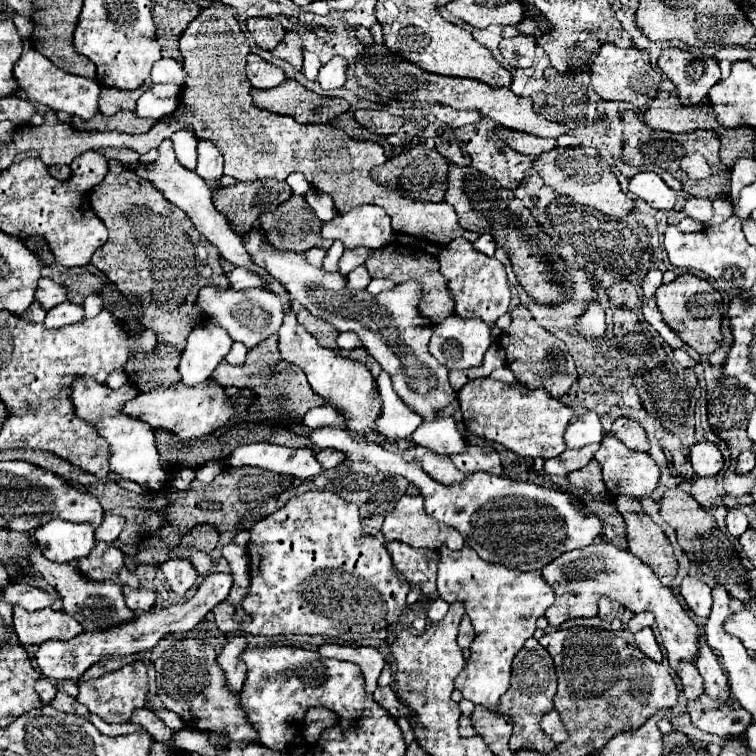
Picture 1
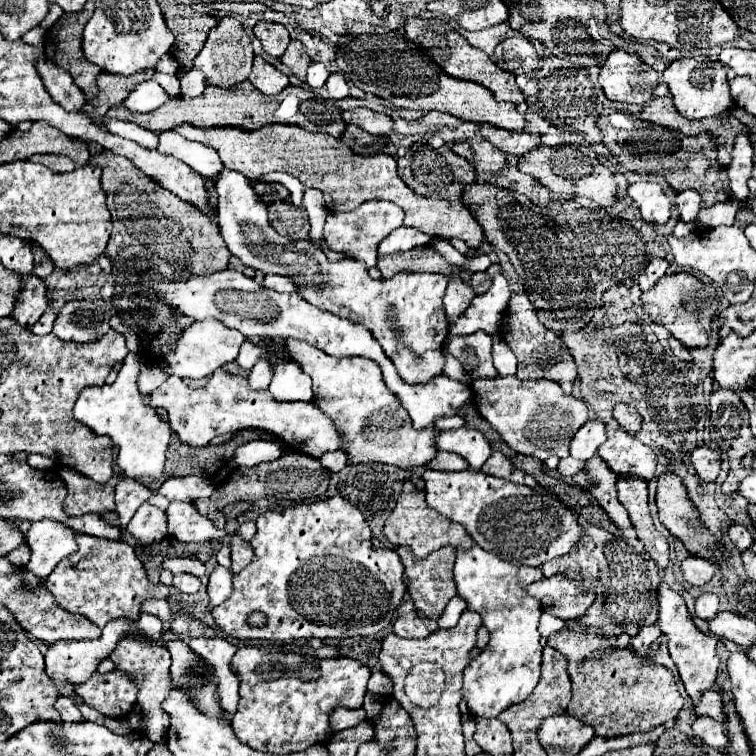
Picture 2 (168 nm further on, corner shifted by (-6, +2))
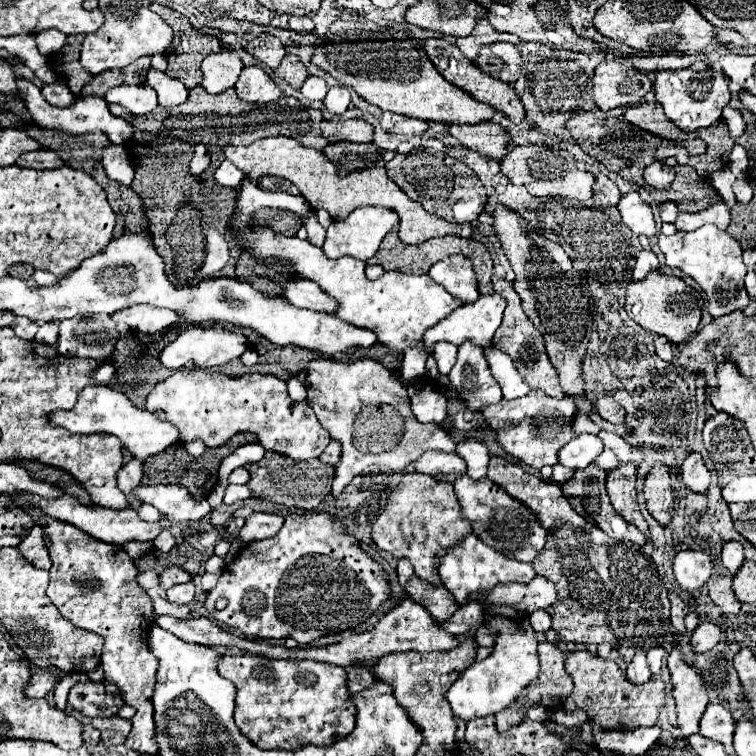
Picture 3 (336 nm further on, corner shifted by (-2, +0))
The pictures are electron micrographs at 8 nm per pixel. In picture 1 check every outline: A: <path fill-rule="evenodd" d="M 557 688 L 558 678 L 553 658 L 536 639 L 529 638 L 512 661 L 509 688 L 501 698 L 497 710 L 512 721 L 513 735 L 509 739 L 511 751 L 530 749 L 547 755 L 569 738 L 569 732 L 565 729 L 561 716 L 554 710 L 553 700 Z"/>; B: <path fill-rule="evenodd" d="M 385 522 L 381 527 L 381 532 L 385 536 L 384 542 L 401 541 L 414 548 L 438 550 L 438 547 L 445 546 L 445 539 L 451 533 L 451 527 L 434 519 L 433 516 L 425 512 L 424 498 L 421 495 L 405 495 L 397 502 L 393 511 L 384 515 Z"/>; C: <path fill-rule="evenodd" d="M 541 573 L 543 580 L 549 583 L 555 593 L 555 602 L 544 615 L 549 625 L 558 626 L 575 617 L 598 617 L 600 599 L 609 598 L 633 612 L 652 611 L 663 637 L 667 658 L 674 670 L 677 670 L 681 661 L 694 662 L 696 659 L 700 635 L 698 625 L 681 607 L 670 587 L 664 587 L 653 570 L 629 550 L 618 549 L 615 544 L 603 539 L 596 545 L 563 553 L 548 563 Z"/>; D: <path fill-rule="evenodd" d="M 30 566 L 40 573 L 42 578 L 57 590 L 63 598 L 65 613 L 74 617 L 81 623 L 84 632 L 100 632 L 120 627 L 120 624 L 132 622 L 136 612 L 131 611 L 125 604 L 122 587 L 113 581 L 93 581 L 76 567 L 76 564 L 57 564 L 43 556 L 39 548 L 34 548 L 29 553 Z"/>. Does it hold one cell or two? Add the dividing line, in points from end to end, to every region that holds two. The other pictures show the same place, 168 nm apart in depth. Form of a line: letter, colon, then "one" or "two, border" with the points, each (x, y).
A: two, border (553, 710), (549, 710), (541, 718), (539, 726), (558, 743)
B: one
C: one
D: one

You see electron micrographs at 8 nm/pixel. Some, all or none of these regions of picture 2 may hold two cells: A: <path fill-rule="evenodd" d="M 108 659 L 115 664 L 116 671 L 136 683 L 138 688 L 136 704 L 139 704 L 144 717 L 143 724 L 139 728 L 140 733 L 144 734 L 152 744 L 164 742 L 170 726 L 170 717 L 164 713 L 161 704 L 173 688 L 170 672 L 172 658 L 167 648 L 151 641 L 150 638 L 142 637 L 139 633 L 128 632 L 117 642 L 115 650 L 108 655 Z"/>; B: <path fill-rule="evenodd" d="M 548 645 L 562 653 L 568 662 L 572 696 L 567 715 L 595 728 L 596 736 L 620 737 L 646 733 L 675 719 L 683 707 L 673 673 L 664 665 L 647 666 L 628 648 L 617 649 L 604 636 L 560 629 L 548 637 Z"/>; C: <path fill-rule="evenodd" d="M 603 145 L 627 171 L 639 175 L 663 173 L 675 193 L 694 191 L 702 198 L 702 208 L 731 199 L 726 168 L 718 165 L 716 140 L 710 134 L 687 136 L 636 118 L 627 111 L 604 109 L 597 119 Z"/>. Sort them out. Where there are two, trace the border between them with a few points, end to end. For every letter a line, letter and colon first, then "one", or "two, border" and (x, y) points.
A: one
B: one
C: one

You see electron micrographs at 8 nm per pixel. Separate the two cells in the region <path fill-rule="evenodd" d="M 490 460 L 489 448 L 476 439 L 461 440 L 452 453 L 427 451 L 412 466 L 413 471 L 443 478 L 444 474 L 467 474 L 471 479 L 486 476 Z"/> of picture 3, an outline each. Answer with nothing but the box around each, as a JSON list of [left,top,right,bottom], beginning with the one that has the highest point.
[[455,439,490,479],[412,451,466,478]]

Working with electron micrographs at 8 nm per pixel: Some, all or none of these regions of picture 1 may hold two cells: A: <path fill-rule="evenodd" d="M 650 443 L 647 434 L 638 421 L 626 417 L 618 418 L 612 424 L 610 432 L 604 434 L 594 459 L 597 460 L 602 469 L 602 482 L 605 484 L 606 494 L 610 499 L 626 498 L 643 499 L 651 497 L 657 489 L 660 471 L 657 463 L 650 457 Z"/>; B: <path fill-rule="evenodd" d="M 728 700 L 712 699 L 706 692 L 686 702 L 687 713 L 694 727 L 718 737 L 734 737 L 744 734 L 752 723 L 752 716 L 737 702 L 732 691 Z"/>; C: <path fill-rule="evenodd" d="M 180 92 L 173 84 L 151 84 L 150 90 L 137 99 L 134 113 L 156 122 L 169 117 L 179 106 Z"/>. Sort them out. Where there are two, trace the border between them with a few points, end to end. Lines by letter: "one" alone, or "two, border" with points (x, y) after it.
A: two, border (610, 433), (633, 450), (647, 453)
B: one
C: two, border (150, 89), (159, 98), (178, 97)

